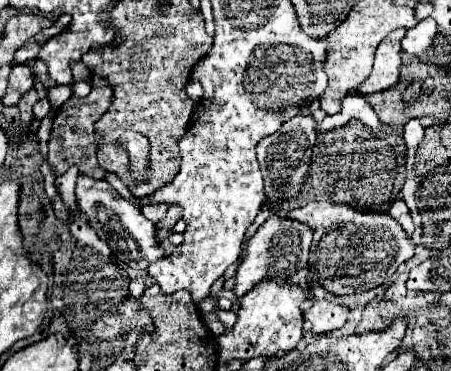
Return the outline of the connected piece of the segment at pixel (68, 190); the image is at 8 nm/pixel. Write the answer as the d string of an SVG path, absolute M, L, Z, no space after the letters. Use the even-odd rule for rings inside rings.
M71 166L63 176L59 176L55 180L55 186L59 190L59 194L63 196L63 202L67 206L75 206L77 204L77 198L75 198L75 184L77 184L77 168Z

